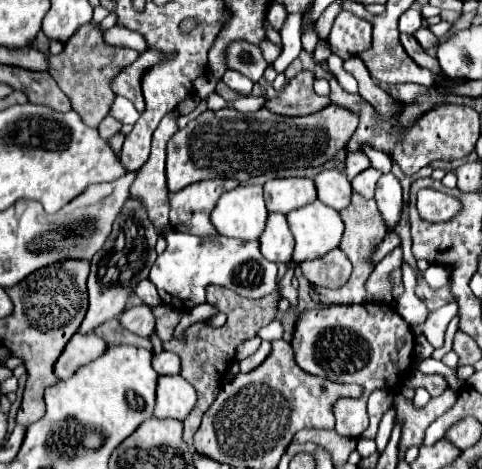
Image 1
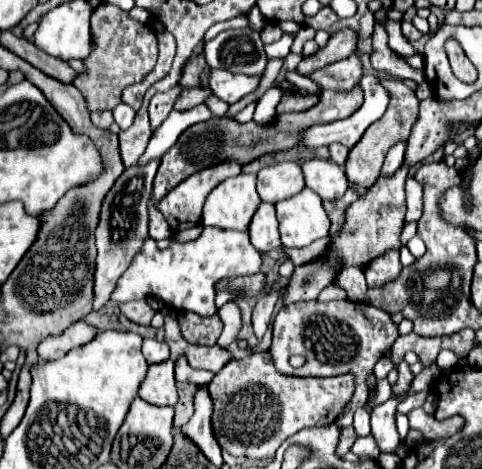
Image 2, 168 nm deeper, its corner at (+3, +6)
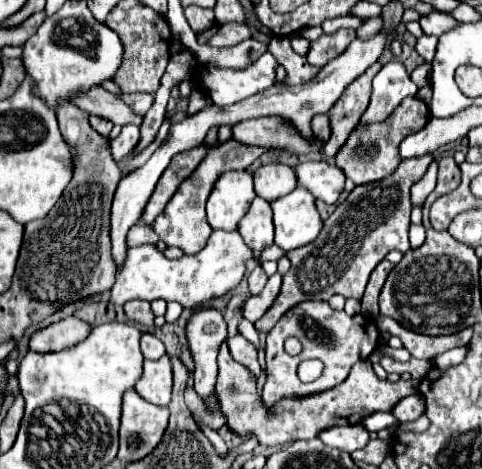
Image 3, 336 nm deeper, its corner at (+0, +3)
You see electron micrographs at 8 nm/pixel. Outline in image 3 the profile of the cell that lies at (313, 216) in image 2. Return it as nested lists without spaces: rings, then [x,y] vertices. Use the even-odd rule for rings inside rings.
[[[303,187],[271,201],[275,223],[275,245],[283,251],[303,247],[317,239],[323,221],[315,207],[315,197]]]

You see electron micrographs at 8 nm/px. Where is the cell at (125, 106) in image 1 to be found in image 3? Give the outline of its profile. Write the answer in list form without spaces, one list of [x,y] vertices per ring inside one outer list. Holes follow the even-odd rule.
[[[125,125],[119,133],[119,137],[111,139],[109,141],[109,147],[111,147],[111,157],[119,163],[121,159],[129,157],[135,147],[139,143],[139,127],[137,125]]]

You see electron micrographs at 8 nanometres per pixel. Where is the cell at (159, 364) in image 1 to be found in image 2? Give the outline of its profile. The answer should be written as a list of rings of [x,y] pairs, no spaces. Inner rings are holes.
[[[144,338],[142,354],[144,354],[148,364],[160,364],[160,362],[170,358],[170,348],[166,342],[158,342],[154,338]]]

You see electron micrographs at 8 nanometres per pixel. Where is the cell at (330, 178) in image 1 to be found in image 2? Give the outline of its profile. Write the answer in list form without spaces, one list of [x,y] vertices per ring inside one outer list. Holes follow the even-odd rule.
[[[312,158],[302,164],[306,186],[320,194],[322,200],[338,200],[348,188],[344,168],[332,160]]]

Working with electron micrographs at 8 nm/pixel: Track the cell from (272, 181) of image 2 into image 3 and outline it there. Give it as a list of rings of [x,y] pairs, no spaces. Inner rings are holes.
[[[283,163],[261,165],[253,173],[253,181],[255,181],[255,193],[265,201],[279,199],[297,187],[295,171]]]

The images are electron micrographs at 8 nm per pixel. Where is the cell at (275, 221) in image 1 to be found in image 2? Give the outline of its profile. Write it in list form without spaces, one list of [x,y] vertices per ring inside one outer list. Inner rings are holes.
[[[262,202],[260,208],[256,210],[252,222],[250,222],[250,242],[254,244],[254,248],[258,248],[260,252],[270,252],[270,250],[278,250],[280,244],[280,232],[278,232],[278,220],[276,220],[276,208],[272,204]]]

